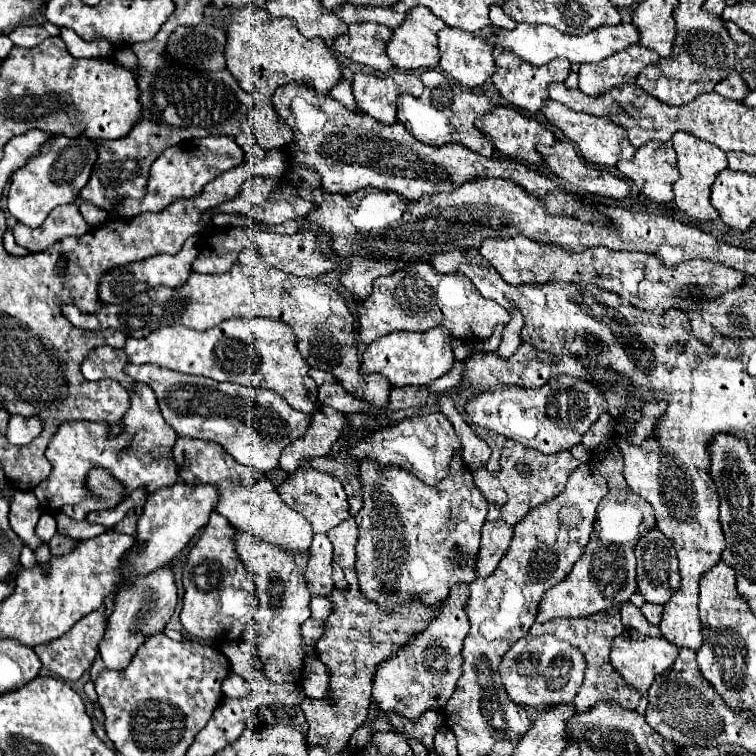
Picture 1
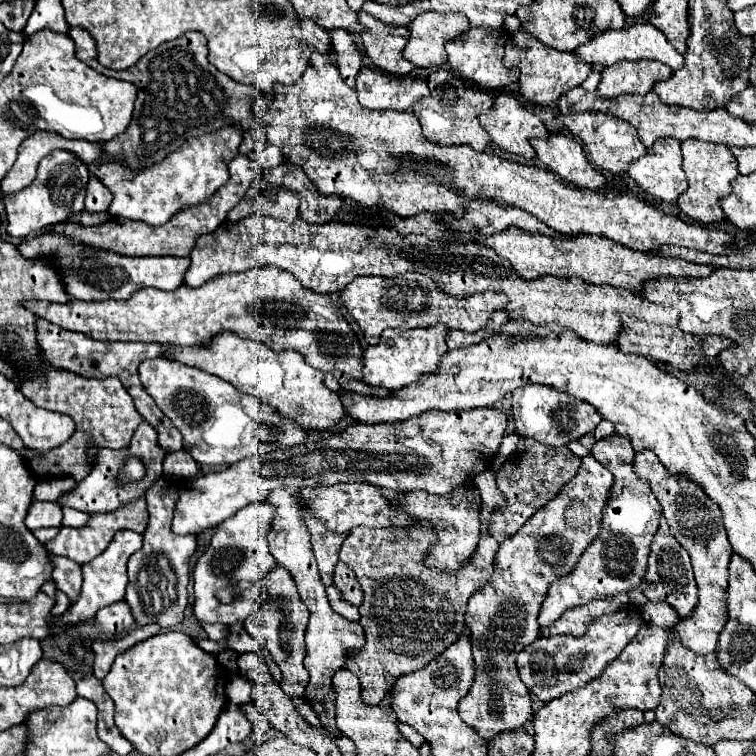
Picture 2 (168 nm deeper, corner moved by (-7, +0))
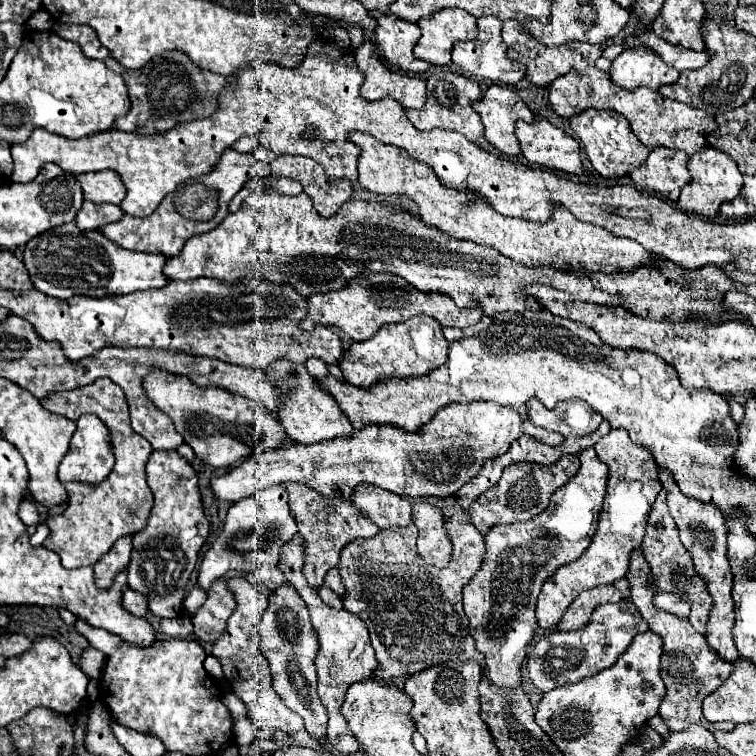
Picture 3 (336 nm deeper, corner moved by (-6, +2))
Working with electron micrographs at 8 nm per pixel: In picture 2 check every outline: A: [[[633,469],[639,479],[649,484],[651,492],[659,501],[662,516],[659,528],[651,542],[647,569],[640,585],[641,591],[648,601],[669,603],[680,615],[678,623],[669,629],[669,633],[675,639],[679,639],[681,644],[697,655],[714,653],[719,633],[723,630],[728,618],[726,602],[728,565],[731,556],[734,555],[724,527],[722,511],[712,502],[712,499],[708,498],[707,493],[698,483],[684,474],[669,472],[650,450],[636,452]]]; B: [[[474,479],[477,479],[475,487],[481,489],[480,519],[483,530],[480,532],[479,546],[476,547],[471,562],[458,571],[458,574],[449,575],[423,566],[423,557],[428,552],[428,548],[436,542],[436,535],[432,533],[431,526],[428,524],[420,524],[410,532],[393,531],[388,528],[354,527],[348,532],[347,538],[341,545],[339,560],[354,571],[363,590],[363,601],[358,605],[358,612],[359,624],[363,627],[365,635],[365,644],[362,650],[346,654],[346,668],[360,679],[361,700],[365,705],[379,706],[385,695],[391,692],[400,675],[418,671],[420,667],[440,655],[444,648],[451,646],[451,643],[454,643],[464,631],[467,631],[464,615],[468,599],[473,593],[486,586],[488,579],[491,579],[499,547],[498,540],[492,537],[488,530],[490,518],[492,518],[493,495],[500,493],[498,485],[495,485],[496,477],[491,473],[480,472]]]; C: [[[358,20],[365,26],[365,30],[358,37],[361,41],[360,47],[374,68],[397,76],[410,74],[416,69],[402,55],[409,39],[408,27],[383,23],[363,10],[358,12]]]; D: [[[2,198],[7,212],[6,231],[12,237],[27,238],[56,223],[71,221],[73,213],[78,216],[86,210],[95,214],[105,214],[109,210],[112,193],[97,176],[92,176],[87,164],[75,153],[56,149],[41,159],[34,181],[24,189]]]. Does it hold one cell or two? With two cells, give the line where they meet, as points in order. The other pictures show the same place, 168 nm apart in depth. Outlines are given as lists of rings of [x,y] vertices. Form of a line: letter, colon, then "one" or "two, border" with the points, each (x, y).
A: two, border (662, 517), (670, 534), (686, 550), (697, 588), (696, 604), (688, 614), (680, 617)
B: one
C: one
D: two, border (91, 175), (86, 184), (83, 199), (84, 209)

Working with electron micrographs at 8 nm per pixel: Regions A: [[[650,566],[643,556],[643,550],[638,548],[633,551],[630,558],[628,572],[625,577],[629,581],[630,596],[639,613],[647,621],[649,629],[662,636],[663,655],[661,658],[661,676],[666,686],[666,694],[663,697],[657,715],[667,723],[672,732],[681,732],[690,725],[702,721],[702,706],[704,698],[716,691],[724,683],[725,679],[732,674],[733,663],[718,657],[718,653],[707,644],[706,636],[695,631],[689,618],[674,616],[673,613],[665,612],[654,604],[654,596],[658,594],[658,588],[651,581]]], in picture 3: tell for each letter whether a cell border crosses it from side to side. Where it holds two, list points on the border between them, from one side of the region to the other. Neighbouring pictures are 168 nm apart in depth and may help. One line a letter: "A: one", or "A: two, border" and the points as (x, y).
A: one

